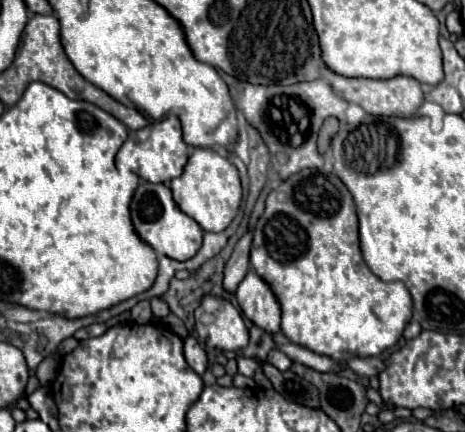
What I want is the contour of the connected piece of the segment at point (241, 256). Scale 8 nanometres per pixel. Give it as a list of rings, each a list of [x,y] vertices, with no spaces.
[[[248,230],[235,245],[235,251],[231,255],[231,259],[225,265],[225,279],[223,279],[223,287],[227,291],[235,291],[237,285],[241,283],[241,279],[247,275],[249,271],[249,249],[251,249],[251,239],[253,239],[252,230]]]

